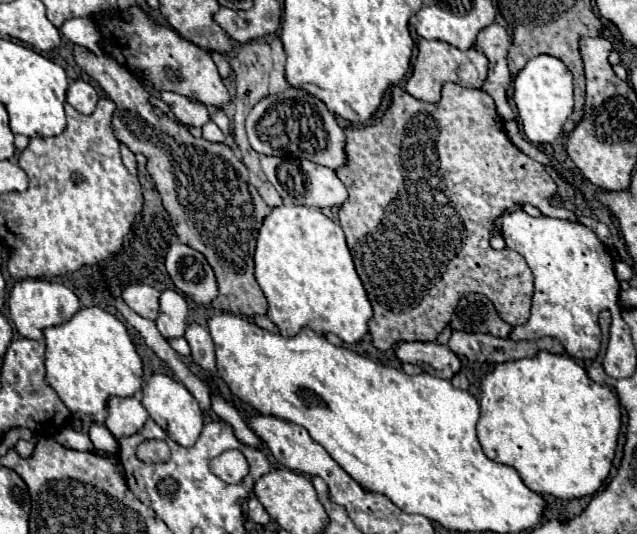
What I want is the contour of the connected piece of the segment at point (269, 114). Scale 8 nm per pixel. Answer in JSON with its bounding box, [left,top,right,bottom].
[248,88,348,170]

